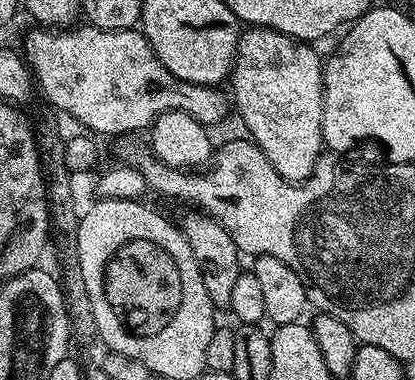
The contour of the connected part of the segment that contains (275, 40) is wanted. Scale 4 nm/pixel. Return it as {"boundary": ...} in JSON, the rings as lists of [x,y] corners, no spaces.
{"boundary":[[[250,26],[248,29],[242,30],[241,39],[237,42],[237,55],[233,59],[233,70],[231,72],[231,84],[233,83],[233,95],[231,91],[231,103],[241,114],[241,119],[245,122],[248,138],[256,143],[259,150],[265,154],[267,161],[271,161],[271,165],[280,173],[289,183],[301,183],[313,174],[317,158],[323,154],[323,140],[321,138],[321,118],[323,117],[323,97],[325,96],[325,72],[323,70],[323,59],[317,56],[316,46],[310,45],[308,42],[293,39],[290,35],[279,33],[270,27]]]}

